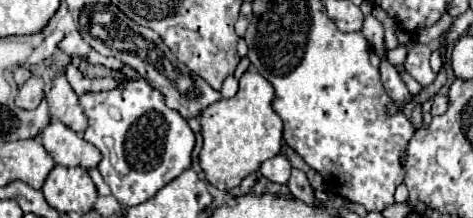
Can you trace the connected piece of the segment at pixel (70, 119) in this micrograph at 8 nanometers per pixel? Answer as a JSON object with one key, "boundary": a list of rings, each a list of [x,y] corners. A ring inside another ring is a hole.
{"boundary":[[[63,74],[55,80],[55,86],[49,90],[47,102],[53,118],[61,120],[73,132],[81,134],[87,130],[87,116],[79,104],[79,96],[71,88],[71,84],[63,78]]]}

